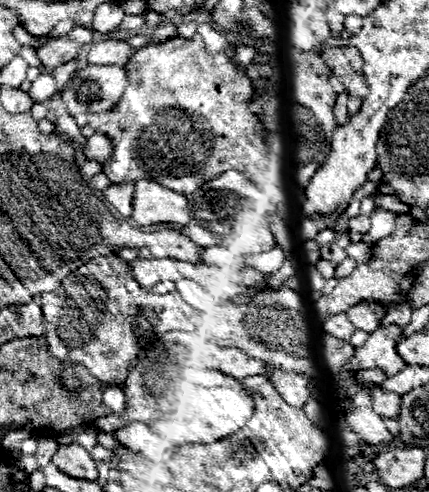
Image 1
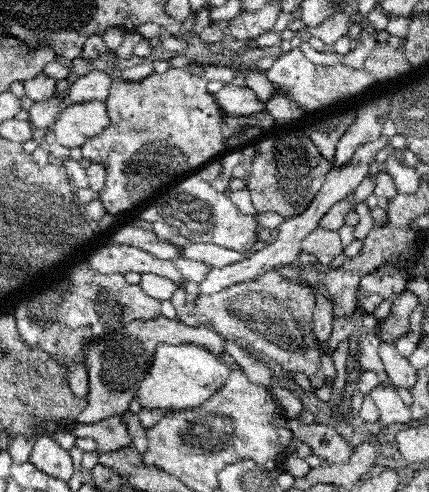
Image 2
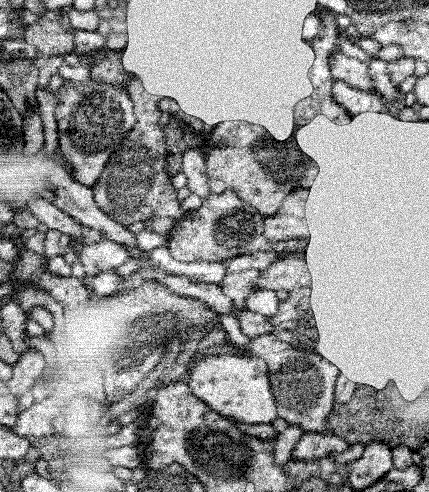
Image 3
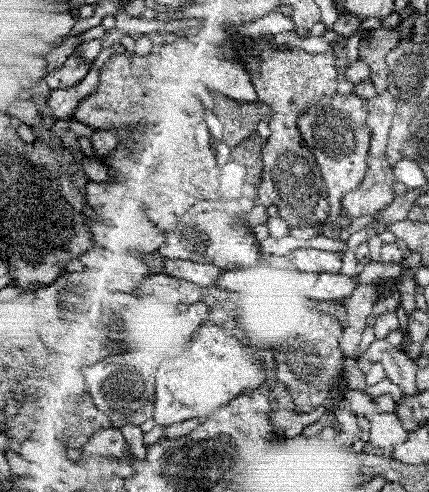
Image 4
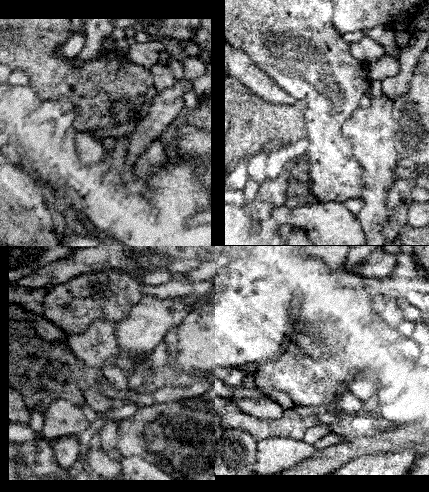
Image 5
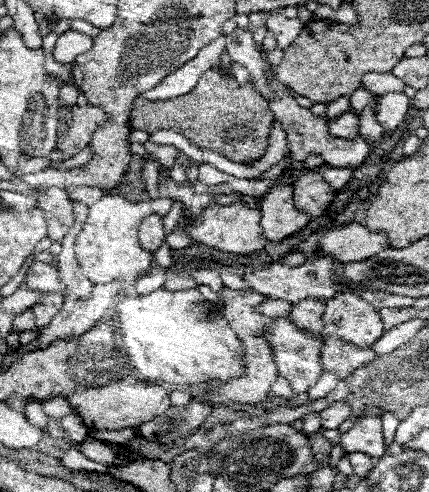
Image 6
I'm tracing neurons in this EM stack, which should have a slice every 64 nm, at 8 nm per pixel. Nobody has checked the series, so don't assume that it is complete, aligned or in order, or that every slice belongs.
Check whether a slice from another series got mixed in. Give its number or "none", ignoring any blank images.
none

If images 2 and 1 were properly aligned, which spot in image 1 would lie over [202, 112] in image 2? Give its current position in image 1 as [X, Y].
[222, 80]

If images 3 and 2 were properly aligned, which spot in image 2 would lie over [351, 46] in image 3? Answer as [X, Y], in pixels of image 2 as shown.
[86, 65]

